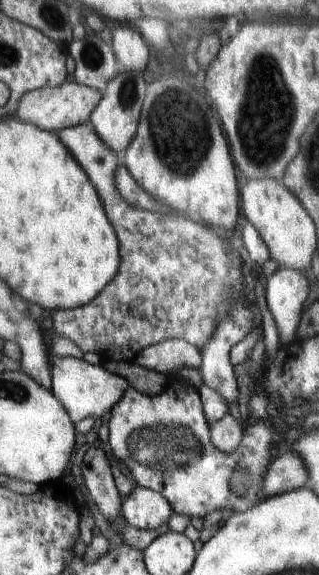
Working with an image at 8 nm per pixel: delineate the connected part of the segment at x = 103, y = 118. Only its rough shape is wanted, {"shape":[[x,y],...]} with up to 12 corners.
{"shape":[[116,75],[89,121],[123,160],[138,132],[146,83]]}

